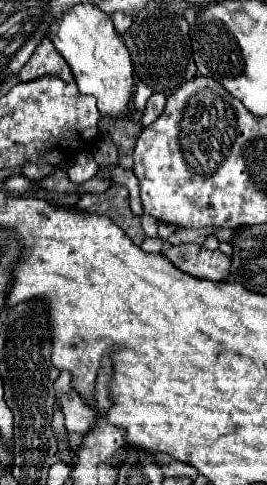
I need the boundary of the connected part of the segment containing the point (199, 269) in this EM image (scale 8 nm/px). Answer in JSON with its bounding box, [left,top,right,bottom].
[165,245,231,281]

